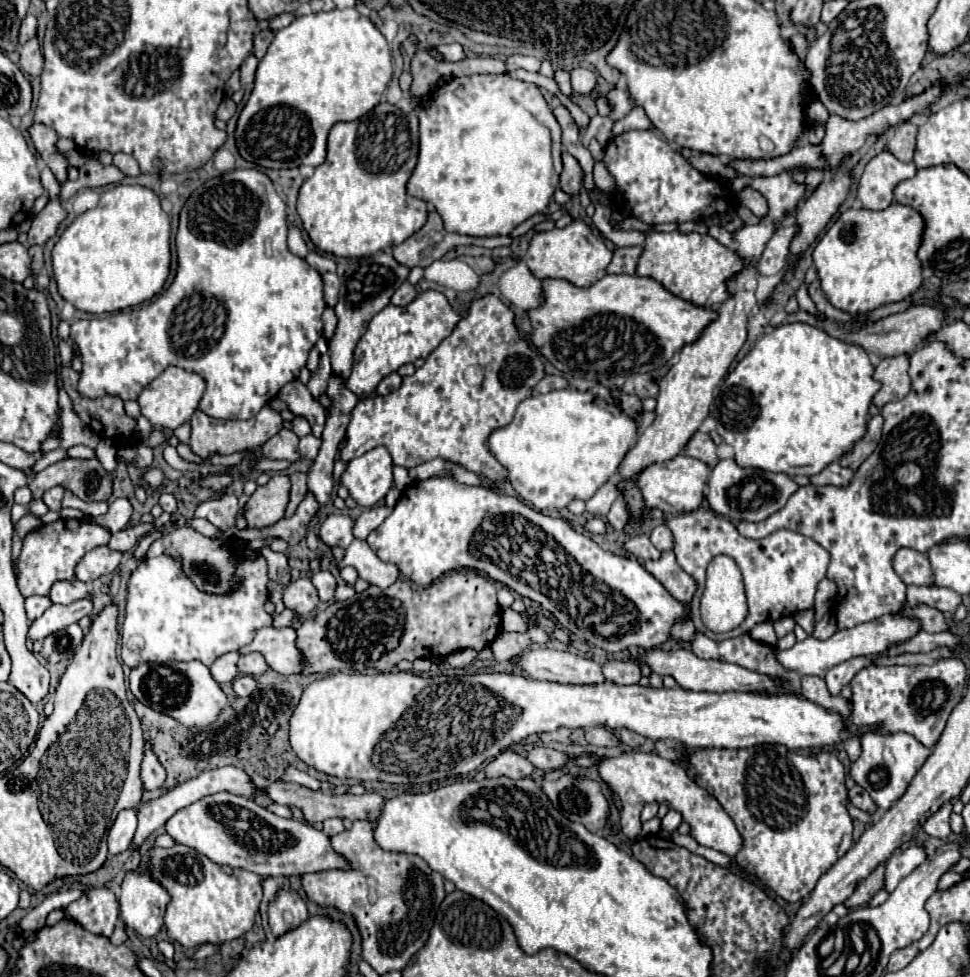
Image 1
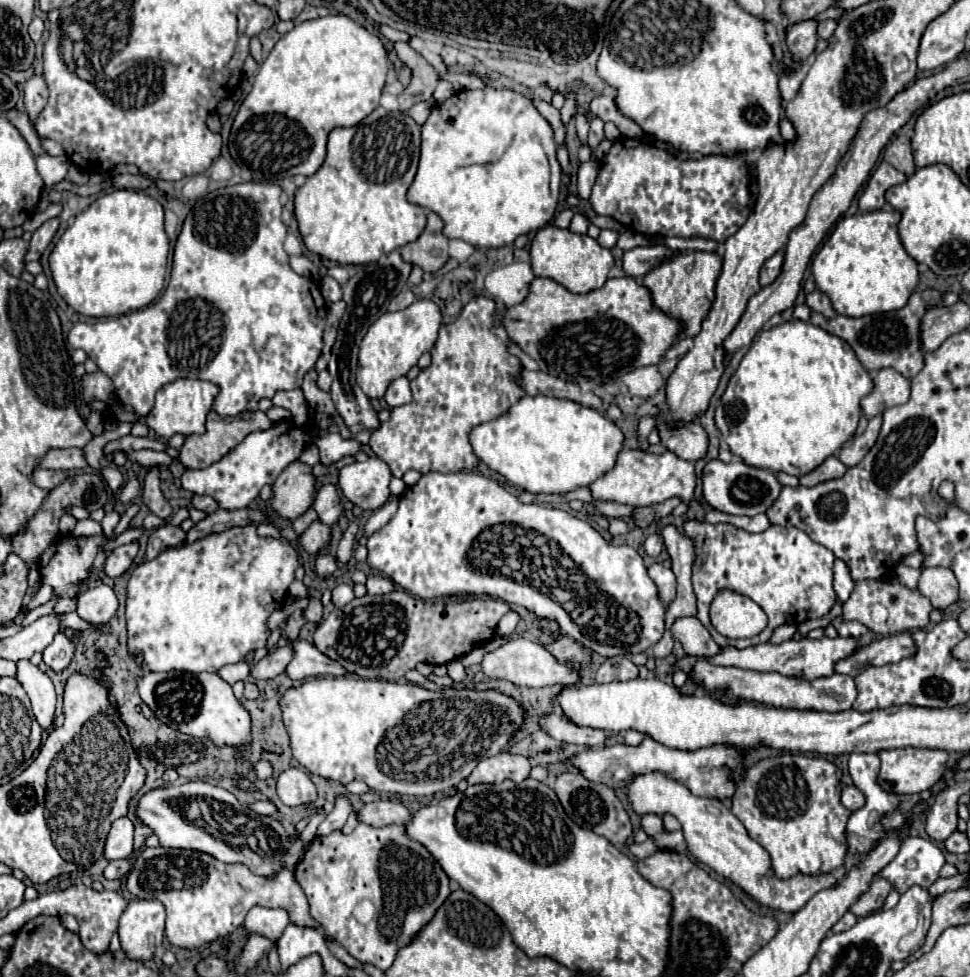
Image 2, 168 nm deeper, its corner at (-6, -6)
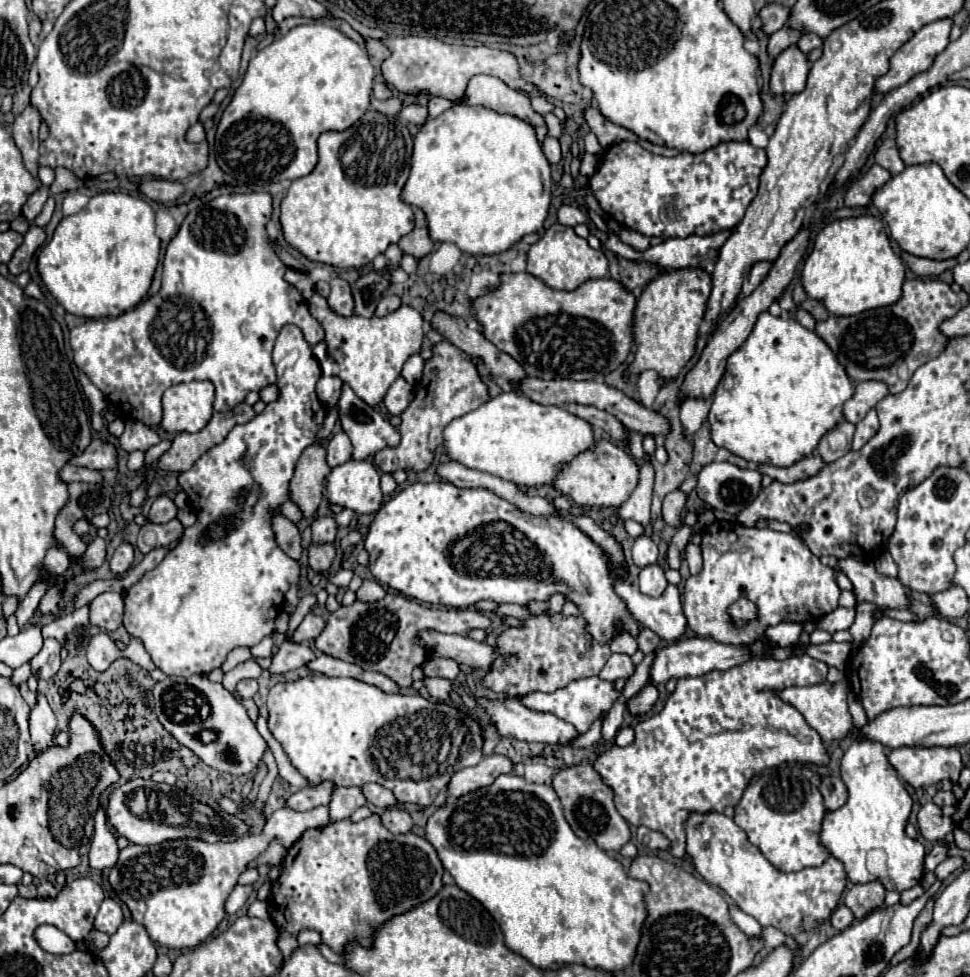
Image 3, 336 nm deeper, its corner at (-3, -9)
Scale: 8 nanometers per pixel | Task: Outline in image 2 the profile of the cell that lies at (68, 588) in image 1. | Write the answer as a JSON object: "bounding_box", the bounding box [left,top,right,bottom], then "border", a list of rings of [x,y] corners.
{"bounding_box":[77,585,117,625],"border":[[[97,585],[77,597],[77,613],[93,625],[105,625],[117,611],[117,595],[109,585]]]}

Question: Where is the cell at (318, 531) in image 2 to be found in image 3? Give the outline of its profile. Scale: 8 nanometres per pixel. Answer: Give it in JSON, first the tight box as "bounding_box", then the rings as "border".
{"bounding_box":[308,544,336,572],"border":[[[310,544],[308,556],[310,556],[310,568],[312,570],[326,572],[336,556],[336,546],[334,544]]]}

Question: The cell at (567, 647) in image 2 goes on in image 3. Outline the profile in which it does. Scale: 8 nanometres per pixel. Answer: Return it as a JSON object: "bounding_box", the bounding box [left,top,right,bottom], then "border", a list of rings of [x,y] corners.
{"bounding_box":[482,602,612,698],"border":[[[530,602],[526,608],[534,616],[524,622],[524,628],[508,628],[498,636],[498,650],[510,652],[512,656],[508,660],[496,660],[494,668],[482,680],[484,686],[498,694],[520,698],[536,690],[554,692],[574,680],[596,676],[602,670],[612,652],[608,646],[600,646],[592,640],[584,630],[584,620],[580,616],[546,616],[544,610],[548,608],[548,602]]]}

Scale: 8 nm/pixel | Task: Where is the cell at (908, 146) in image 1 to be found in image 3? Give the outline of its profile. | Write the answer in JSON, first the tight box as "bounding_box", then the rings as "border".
{"bounding_box":[874,138,904,174],"border":[[[886,138],[878,146],[878,150],[874,154],[874,160],[882,168],[886,168],[890,174],[900,174],[904,170],[904,162],[902,162],[900,152],[898,152],[898,146],[896,146],[896,142],[892,138]]]}

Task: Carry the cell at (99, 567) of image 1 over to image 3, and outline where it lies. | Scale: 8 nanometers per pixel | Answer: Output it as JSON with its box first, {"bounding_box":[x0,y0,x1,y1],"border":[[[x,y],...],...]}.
{"bounding_box":[110,542,134,574],"border":[[[122,542],[122,544],[116,548],[116,552],[114,552],[112,560],[110,560],[110,570],[112,570],[114,574],[124,574],[124,572],[130,568],[132,560],[134,560],[134,548],[132,548],[130,544]]]}

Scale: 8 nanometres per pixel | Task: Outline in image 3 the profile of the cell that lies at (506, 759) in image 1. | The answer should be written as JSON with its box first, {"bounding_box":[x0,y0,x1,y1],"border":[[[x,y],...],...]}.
{"bounding_box":[448,756,514,802],"border":[[[484,756],[476,766],[464,768],[452,776],[448,784],[448,802],[454,802],[456,798],[482,786],[490,786],[498,776],[510,772],[514,772],[514,762],[508,756]]]}

